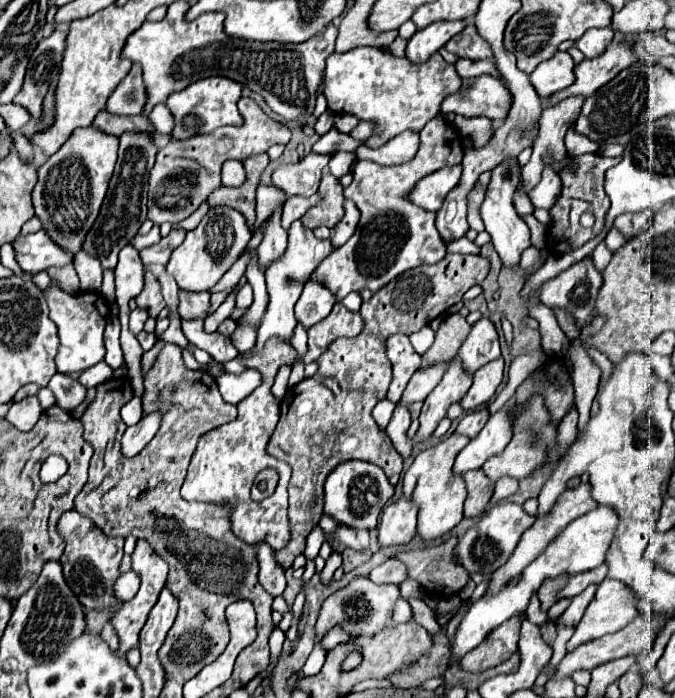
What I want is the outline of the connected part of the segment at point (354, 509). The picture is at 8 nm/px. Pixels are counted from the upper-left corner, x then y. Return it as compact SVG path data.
M345 460L339 462L325 480L325 512L351 528L371 530L377 524L379 512L393 496L393 490L393 484L387 480L385 472L379 466L365 460Z

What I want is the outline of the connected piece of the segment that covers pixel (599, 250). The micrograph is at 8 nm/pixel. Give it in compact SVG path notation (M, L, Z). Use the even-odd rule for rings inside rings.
M603 241L597 245L591 255L592 261L599 272L602 272L607 267L611 257L612 252L605 246Z

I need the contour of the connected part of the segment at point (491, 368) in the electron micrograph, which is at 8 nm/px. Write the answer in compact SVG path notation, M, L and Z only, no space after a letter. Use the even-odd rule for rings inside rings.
M497 358L489 364L485 364L483 368L479 368L475 372L473 386L469 388L467 396L461 400L461 406L465 406L465 410L475 410L475 408L487 404L495 396L499 384L503 382L503 368L505 368L503 358Z

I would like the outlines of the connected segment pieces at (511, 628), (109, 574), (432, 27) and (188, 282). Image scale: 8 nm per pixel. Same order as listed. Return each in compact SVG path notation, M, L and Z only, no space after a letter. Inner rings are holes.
M521 614L497 626L493 632L487 634L487 638L477 648L469 650L459 658L459 666L467 672L481 672L509 660L511 654L517 652L519 630L523 622L525 622L525 616Z
M67 510L57 522L57 532L65 540L65 552L61 556L61 566L67 584L73 588L81 604L87 610L91 608L113 608L119 604L119 598L113 592L115 580L119 578L119 564L123 558L125 538L107 538L89 518L81 516L77 510Z
M473 20L435 22L435 24L429 24L425 30L417 30L413 34L413 38L409 38L409 42L407 42L405 58L413 64L425 62L433 52L437 52L445 42L449 42L449 38L459 34L463 30L463 26L469 22L473 22Z
M215 206L207 212L207 216L195 230L187 232L185 242L173 250L171 260L167 262L167 272L185 292L211 290L221 280L221 276L237 262L249 240L251 230L247 230L243 214L227 206Z

